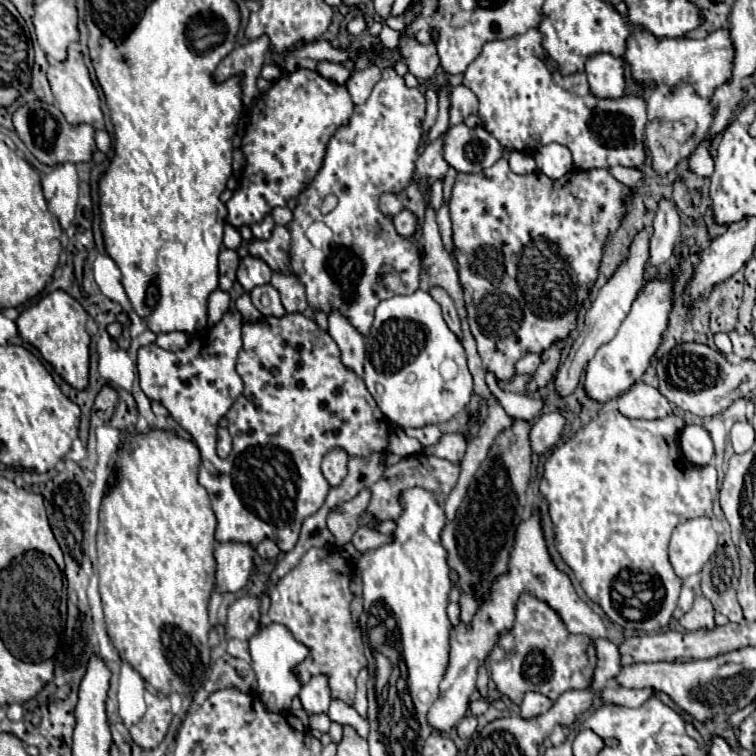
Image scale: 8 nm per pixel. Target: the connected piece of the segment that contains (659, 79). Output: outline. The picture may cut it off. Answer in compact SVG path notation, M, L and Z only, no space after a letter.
M637 29L637 33L629 35L625 61L631 65L633 77L641 85L667 83L669 87L675 87L683 81L691 81L697 89L697 95L711 97L713 89L729 81L729 73L733 71L733 41L729 41L729 29L717 29L705 39L665 41L661 41L661 37L653 37L653 33L645 33L645 29Z

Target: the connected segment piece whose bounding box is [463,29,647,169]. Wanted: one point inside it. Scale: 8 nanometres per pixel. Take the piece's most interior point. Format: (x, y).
(522, 104)

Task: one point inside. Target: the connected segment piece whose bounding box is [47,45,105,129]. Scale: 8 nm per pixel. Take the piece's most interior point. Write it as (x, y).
(74, 92)

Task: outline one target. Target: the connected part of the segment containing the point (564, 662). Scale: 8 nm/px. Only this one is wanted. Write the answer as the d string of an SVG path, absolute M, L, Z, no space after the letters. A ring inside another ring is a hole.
M523 593L517 601L517 617L515 617L515 627L507 635L501 635L497 647L489 655L489 667L491 667L491 679L495 681L499 693L507 695L513 703L521 703L523 695L527 691L537 691L551 701L555 701L561 693L569 689L585 689L591 683L593 669L595 669L595 647L593 641L587 635L573 635L565 629L557 613L543 601L535 599L533 595Z

